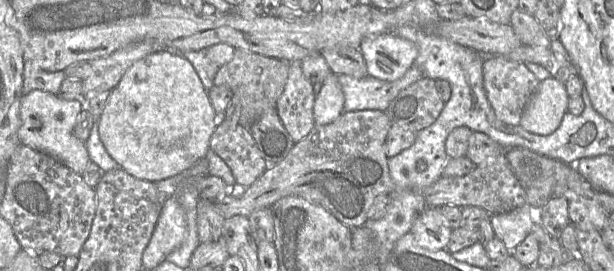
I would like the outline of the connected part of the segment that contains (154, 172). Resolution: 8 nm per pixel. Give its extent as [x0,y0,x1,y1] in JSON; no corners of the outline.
[98,50,219,182]

